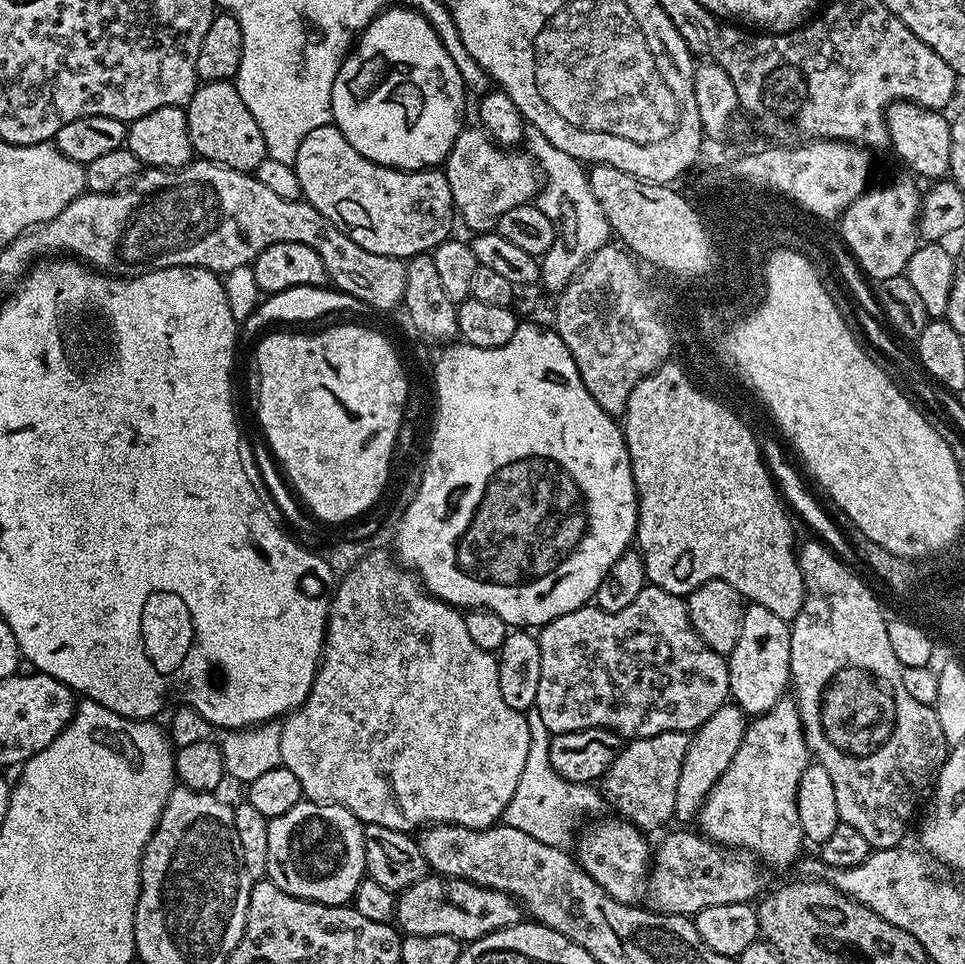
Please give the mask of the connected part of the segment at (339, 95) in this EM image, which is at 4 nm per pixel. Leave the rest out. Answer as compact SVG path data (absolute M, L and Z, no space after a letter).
M388 6L364 27L364 31L360 33L354 47L344 60L344 65L340 67L338 74L334 78L332 119L336 127L342 130L346 142L350 142L350 146L354 146L354 150L358 150L358 154L362 154L366 158L370 158L374 163L381 164L387 168L399 168L402 172L414 172L422 168L436 168L443 165L445 158L447 158L454 146L454 138L458 138L460 131L466 127L464 96L466 97L466 89L462 74L458 74L458 66L454 66L454 58L450 58L450 54L446 54L446 46L438 38L434 26L430 26L430 22L426 22L426 18L412 8L403 6L392 8L392 6Z

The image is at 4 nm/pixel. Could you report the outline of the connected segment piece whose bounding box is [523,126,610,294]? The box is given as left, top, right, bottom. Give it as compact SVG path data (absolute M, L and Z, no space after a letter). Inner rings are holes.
M531 126L525 127L523 147L536 163L542 177L542 187L536 193L534 203L556 228L553 245L539 257L539 283L547 291L549 288L552 294L558 294L580 273L582 265L599 248L609 243L608 219L604 216L602 206L598 206L598 198L594 198L594 190L590 190L588 174L581 161L558 150L558 146L554 146L554 142L550 142L542 130Z

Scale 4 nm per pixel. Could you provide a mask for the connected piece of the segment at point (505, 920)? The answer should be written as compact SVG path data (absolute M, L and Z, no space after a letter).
M429 874L414 886L405 888L399 893L396 901L396 919L401 933L410 936L429 936L430 934L446 934L461 942L471 942L497 932L499 928L509 928L511 924L519 924L522 920L522 908L515 896L507 896L493 888L483 888L471 884L468 880L454 880L450 876Z

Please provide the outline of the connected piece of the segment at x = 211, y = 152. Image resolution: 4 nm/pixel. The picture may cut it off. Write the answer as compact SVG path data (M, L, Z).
M232 80L201 83L188 99L186 111L192 150L199 159L213 160L227 168L252 174L258 162L268 155L262 130L258 122L254 122L254 114L250 114L246 102L242 102L242 94L238 94Z

